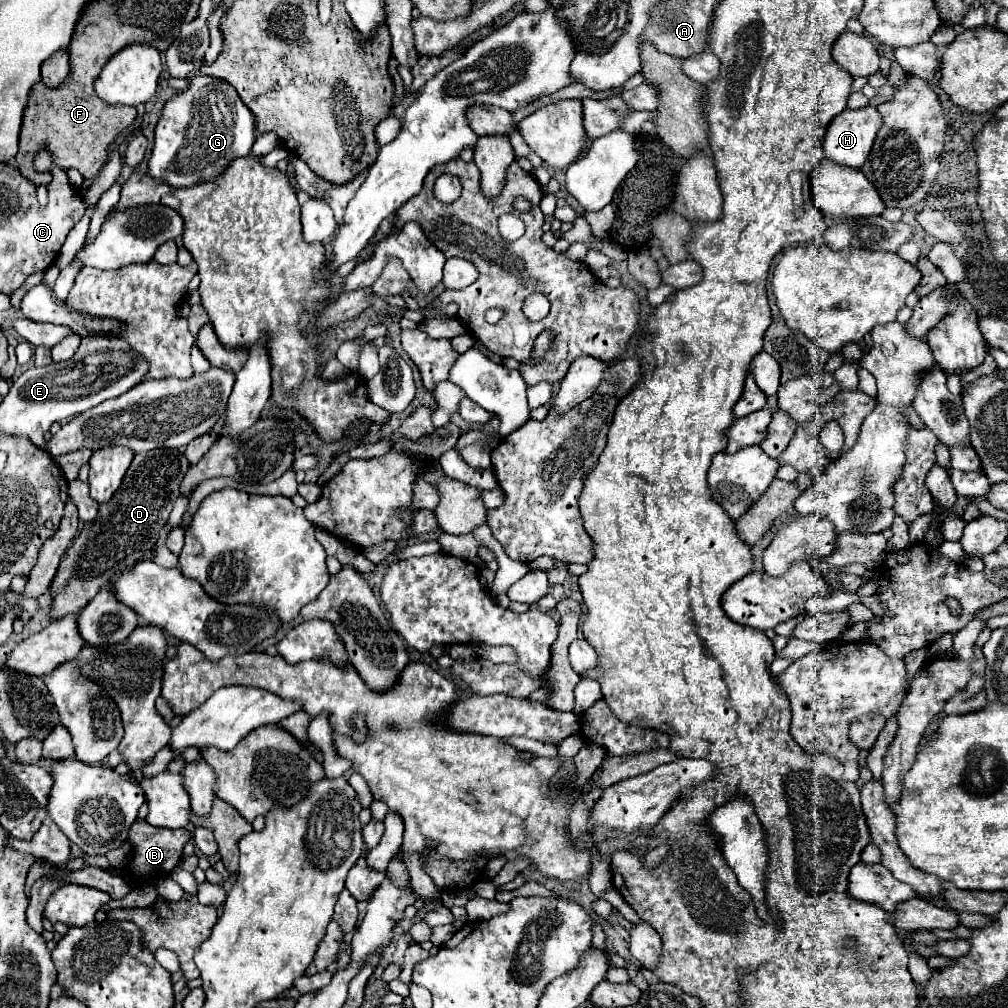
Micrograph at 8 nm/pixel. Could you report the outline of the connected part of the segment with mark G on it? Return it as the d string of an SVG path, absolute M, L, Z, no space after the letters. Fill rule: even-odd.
M192 74L184 92L170 98L154 130L148 172L154 180L182 188L210 182L238 156L248 156L256 140L256 120L236 90L222 78Z

